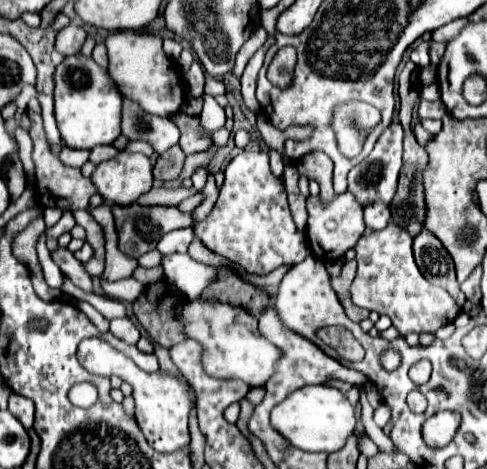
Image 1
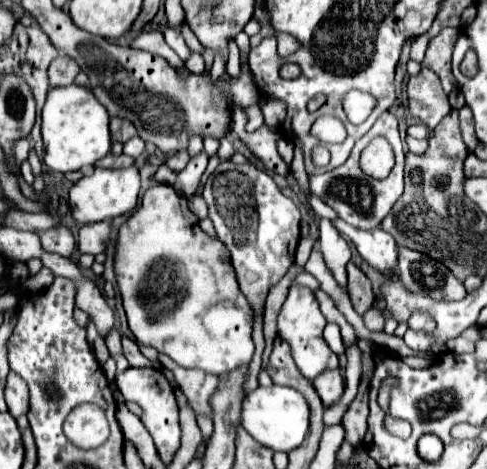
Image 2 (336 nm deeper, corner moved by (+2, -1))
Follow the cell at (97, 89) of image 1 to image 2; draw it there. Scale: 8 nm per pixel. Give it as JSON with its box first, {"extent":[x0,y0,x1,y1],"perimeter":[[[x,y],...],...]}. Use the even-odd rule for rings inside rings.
{"extent":[41,83,111,173],"perimeter":[[[77,83],[65,87],[49,87],[41,117],[43,117],[41,131],[45,143],[43,163],[53,171],[67,173],[77,171],[85,165],[93,165],[97,159],[105,157],[111,149],[109,115],[105,107],[95,99],[89,87]]]}

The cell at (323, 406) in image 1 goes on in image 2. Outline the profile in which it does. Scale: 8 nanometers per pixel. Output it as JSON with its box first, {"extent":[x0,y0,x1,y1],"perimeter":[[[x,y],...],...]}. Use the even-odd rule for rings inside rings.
{"extent":[241,385,309,451],"perimeter":[[[271,385],[271,387],[257,387],[253,393],[249,393],[243,401],[243,411],[241,411],[241,425],[265,447],[271,447],[273,451],[291,451],[293,447],[299,447],[309,431],[309,403],[307,399],[291,389],[291,387],[281,387],[281,385]]]}

